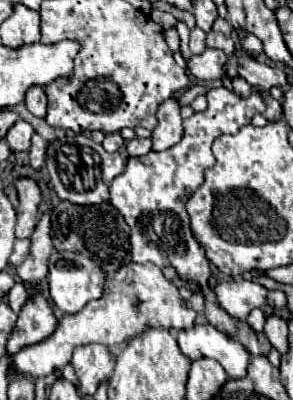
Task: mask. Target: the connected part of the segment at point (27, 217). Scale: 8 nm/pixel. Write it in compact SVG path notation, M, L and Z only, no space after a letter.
M18 177L16 183L18 205L16 205L16 237L30 237L36 227L38 205L42 201L42 191L38 181L30 177Z

